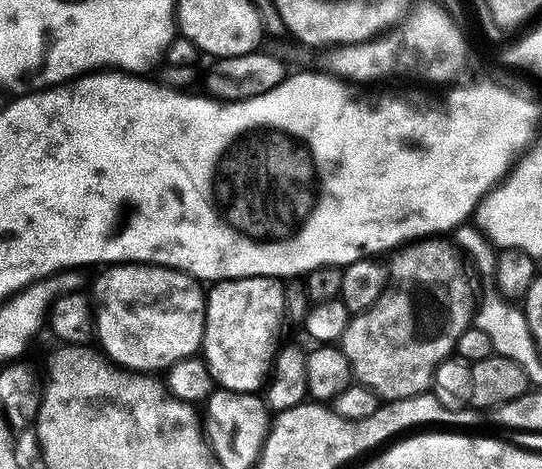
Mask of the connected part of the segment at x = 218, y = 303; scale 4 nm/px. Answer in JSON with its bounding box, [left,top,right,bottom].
[200,277,285,393]

